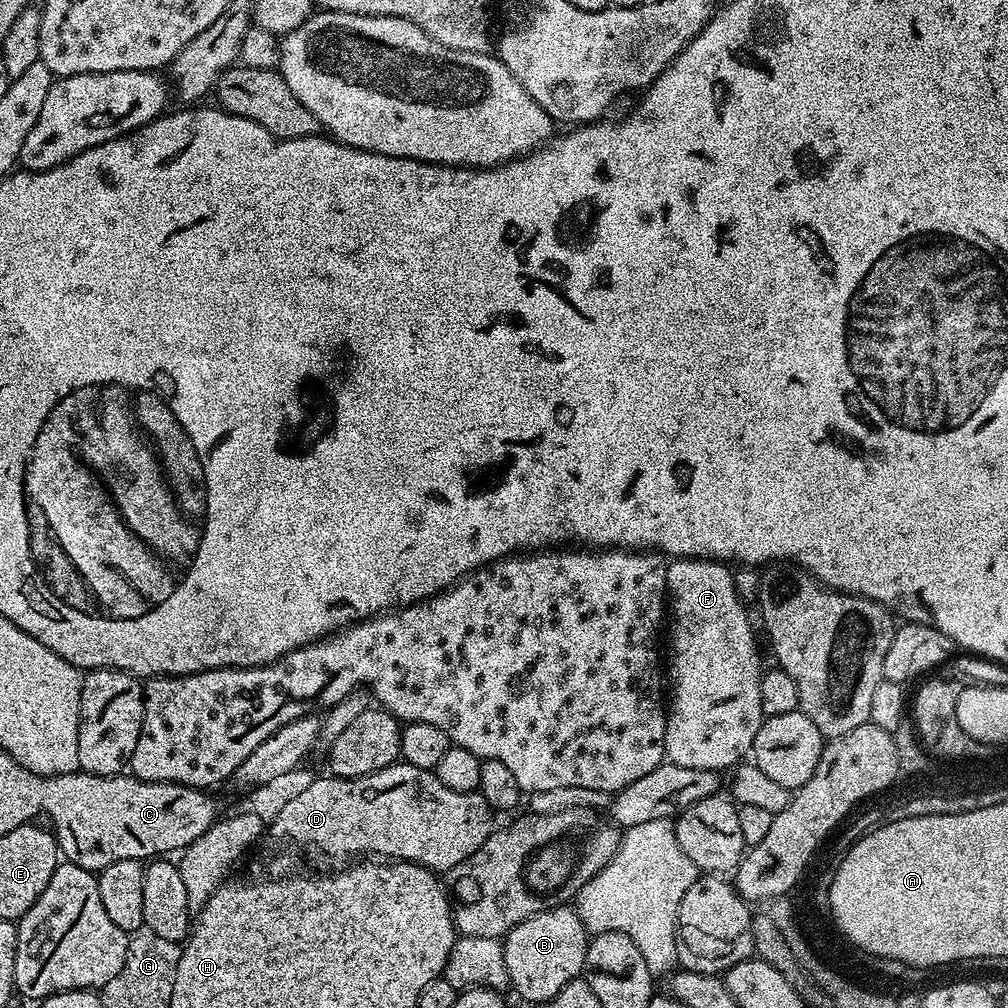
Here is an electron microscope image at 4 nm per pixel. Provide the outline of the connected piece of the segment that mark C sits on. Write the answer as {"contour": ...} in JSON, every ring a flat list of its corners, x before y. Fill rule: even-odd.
{"contour":[[74,771,62,774,62,786,50,786,41,783,40,804,48,808,52,815,51,831,56,840,68,844,68,852,63,859,69,864,77,864,93,874,99,874,106,866,123,860,151,861,164,858,168,852,179,853,204,840,204,835,218,819,216,804,207,791,199,788,187,788,181,784,162,784,138,780,131,774,119,776,91,776,89,772]]}

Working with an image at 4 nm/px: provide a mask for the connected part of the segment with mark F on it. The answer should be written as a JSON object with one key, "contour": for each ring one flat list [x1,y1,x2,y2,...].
{"contour":[[673,559,666,570,666,600,670,605,670,624,672,620,672,684,670,680,664,755,678,766,731,769,751,753,754,738,766,719,758,694,762,675,760,652,744,609,745,601,734,590,733,569,719,560]]}

